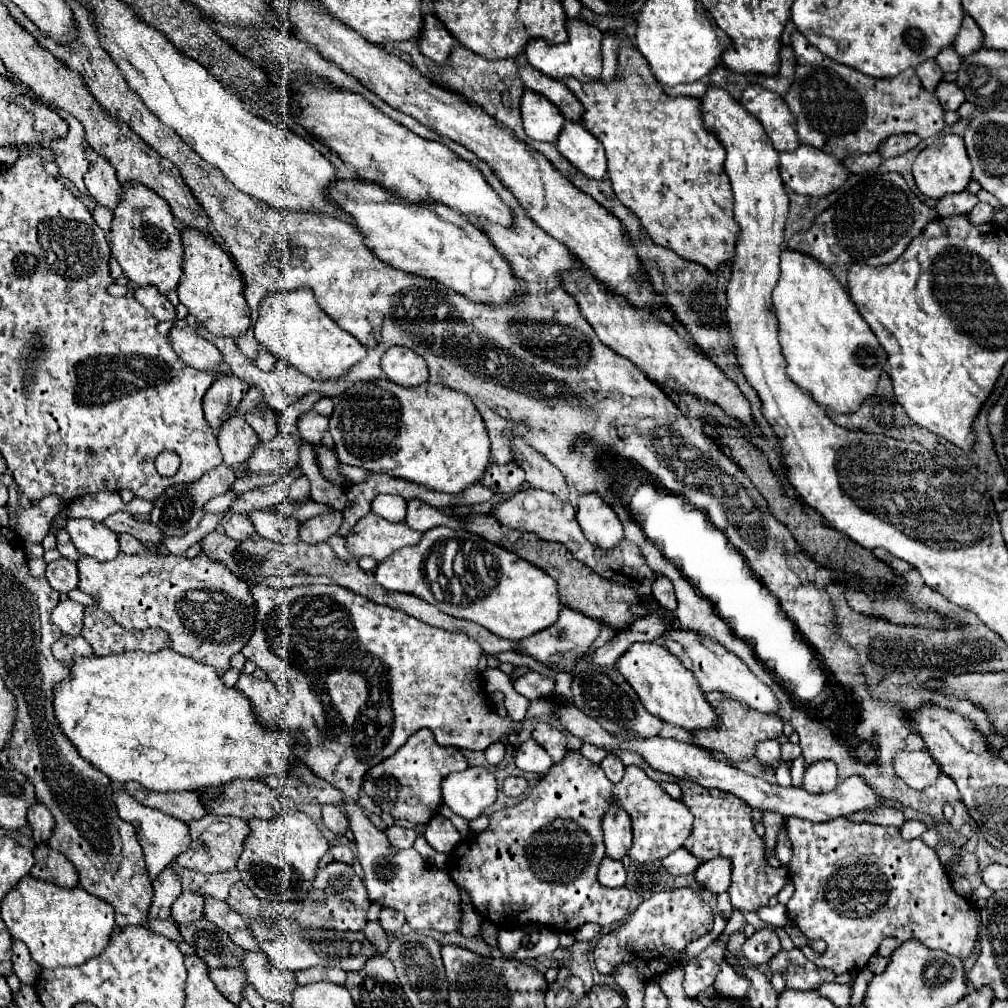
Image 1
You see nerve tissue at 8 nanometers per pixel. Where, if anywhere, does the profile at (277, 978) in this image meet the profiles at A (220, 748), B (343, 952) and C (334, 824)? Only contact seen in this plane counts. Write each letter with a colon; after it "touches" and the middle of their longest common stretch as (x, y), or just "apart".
A: apart
B: touches (273, 963)
C: apart

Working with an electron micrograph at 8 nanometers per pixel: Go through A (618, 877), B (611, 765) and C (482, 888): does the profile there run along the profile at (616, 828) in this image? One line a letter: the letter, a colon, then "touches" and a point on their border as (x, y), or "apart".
A: touches (612, 857)
B: apart
C: touches (630, 820)

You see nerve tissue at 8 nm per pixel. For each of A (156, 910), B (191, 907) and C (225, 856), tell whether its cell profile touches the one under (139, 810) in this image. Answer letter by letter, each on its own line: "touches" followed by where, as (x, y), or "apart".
A: touches (162, 871)
B: apart
C: touches (188, 845)

